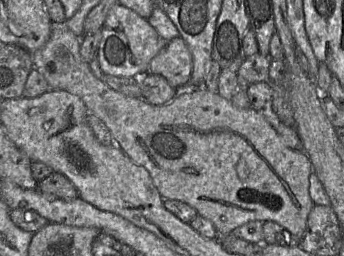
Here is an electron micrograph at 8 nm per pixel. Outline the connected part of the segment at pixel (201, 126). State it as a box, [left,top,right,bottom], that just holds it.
[30,23,315,238]

